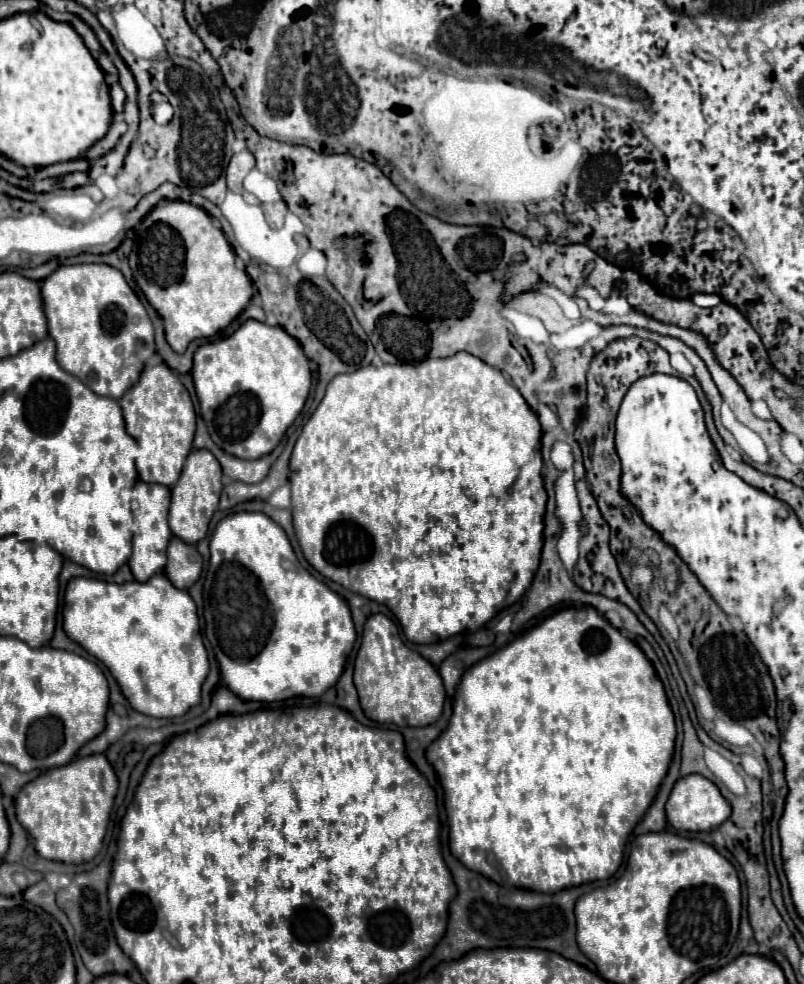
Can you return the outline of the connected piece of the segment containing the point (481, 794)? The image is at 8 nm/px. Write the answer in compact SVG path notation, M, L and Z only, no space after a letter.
M565 609L551 615L527 635L517 637L493 655L469 667L457 687L457 703L453 699L453 715L447 729L427 747L427 761L439 775L445 791L445 809L449 819L449 849L469 869L485 875L501 887L523 887L531 891L561 891L591 881L603 881L617 873L629 833L651 805L671 763L675 747L675 719L667 703L663 683L655 675L653 665L643 651L615 629L597 609Z

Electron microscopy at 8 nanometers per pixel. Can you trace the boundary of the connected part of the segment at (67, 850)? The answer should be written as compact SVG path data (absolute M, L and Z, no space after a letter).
M103 753L89 755L89 757L77 757L63 767L49 769L45 775L33 779L19 791L19 795L15 799L17 821L25 827L35 851L41 857L63 861L63 863L91 861L103 845L103 837L105 837L105 829L109 823L109 813L113 807L115 793L117 793L117 775Z

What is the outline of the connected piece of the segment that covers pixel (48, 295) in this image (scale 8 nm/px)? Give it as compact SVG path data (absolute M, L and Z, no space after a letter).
M105 263L63 265L43 279L41 297L49 335L55 339L57 345L57 363L67 373L81 379L97 395L111 399L119 399L131 385L137 383L141 369L145 367L145 359L155 353L153 323L119 269Z

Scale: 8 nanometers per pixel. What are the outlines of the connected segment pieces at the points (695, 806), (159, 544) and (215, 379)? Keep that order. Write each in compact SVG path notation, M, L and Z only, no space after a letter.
M703 775L681 777L673 785L665 811L667 811L669 823L679 831L711 831L711 829L717 829L731 815L731 807L719 793L717 785L711 783L709 779L705 779Z
M137 481L131 492L131 514L133 515L132 528L133 553L129 557L129 567L137 581L147 581L151 575L161 573L167 561L165 549L171 539L171 529L167 525L167 509L169 509L169 487L157 483L143 483Z
M253 319L245 321L233 335L201 345L195 351L191 375L201 407L201 417L207 425L211 439L223 451L239 459L259 459L271 453L281 441L287 427L301 413L311 389L309 359L305 357L299 341L287 335L283 327L271 327Z

